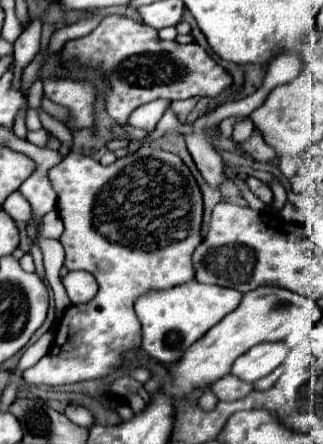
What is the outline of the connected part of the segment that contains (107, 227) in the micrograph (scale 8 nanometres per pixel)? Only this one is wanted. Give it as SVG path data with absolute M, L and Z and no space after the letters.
M141 142L135 152L109 166L99 164L91 156L69 152L63 162L47 172L47 178L57 192L57 212L65 224L65 232L59 238L65 248L65 266L69 270L91 272L99 284L99 292L91 302L65 310L51 350L23 372L27 384L63 386L111 374L121 364L121 354L141 344L141 324L133 310L137 296L147 290L171 288L195 278L193 252L197 244L201 244L203 204L197 180L185 162L177 154L151 148L147 142Z

